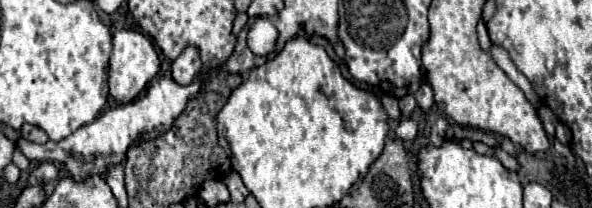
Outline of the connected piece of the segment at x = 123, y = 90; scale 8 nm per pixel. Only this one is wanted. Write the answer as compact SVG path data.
M122 28L112 34L108 88L110 88L110 96L118 104L132 102L146 88L146 84L158 74L158 70L160 70L160 58L148 36L144 36L140 30L134 30L134 28Z

